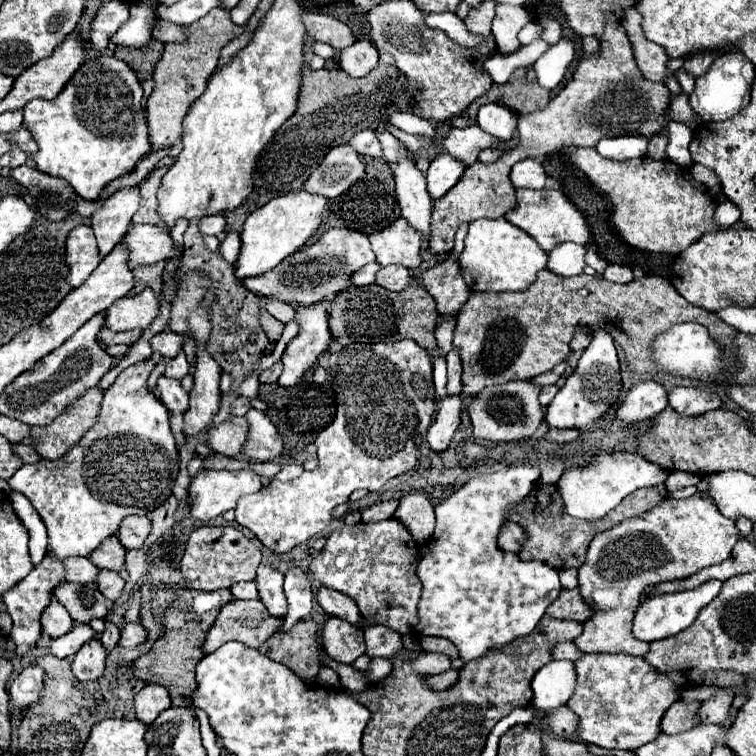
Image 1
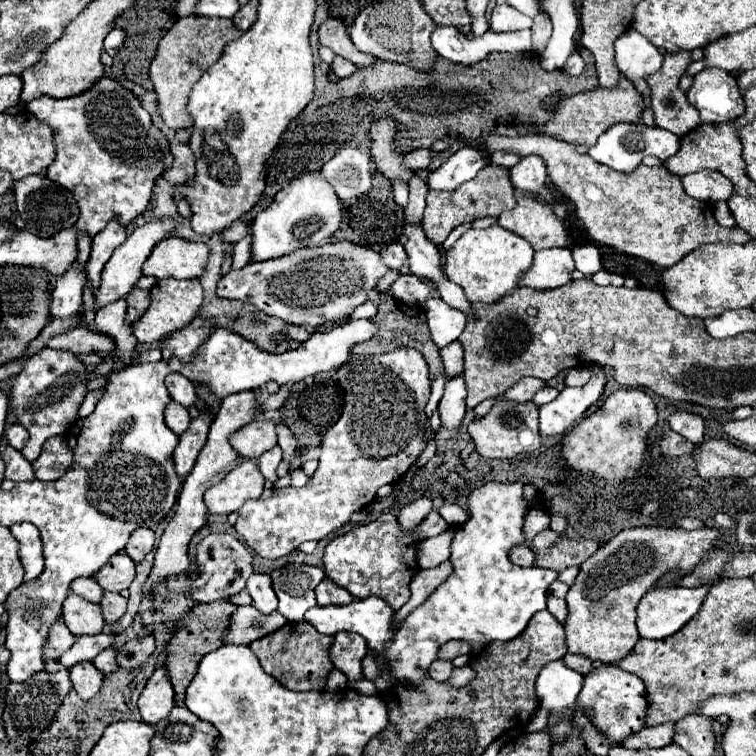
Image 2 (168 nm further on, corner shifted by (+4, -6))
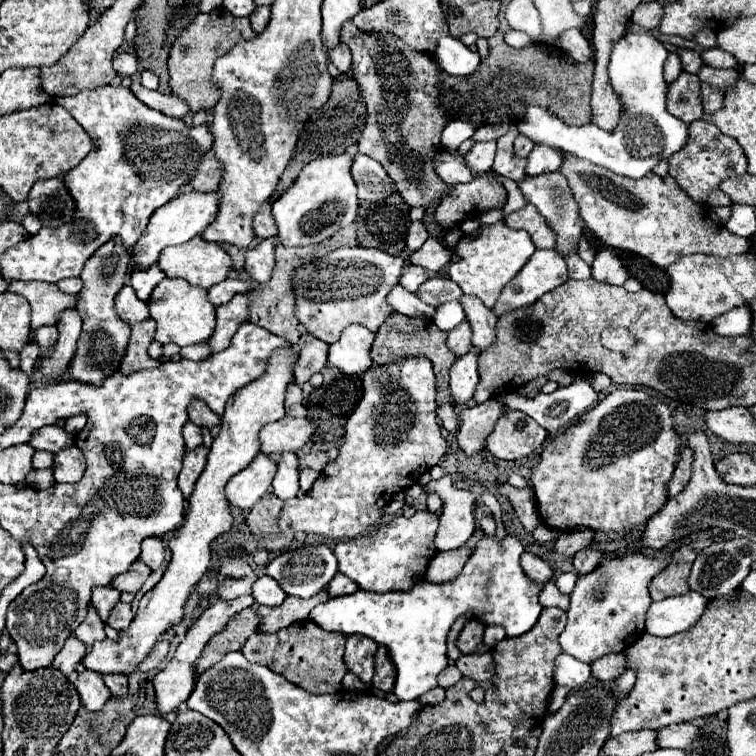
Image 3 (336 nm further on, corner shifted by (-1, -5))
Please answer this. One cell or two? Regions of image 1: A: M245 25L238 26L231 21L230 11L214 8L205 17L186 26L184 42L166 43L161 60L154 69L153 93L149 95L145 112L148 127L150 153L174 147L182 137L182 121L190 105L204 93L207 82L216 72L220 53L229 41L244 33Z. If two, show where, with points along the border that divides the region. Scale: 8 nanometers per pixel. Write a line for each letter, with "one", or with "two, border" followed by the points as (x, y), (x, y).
A: one

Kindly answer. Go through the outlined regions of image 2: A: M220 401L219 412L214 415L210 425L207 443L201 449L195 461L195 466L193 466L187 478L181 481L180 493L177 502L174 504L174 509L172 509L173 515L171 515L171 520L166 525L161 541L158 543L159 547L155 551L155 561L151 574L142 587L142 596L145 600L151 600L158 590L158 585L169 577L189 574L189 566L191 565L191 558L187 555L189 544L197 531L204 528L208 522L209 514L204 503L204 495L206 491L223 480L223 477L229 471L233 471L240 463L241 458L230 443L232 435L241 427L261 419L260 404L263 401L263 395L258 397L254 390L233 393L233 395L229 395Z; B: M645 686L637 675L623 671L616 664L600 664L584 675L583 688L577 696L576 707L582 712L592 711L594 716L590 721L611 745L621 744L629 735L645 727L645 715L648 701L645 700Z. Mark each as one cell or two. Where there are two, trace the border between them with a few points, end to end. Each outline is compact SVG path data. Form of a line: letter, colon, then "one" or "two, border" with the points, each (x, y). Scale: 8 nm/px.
A: one
B: one

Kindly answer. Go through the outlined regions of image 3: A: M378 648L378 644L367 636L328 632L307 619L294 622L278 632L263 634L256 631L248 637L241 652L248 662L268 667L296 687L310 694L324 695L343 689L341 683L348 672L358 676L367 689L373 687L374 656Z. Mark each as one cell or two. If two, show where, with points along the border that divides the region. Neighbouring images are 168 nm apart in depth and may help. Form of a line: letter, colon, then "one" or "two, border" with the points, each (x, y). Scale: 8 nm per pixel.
A: two, border (347, 636), (344, 641), (342, 659), (349, 671)

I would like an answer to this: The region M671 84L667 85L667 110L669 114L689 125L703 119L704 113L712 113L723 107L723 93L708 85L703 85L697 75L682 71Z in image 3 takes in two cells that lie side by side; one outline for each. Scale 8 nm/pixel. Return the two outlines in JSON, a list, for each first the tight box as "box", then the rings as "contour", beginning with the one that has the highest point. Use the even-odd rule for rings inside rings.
[{"box":[667,71,705,125],"contour":[[[682,71],[671,84],[667,85],[667,110],[669,114],[689,125],[703,119],[705,113],[700,79],[697,75]]]},{"box":[701,85,723,113],"contour":[[[701,85],[702,102],[705,113],[718,111],[723,107],[723,93],[708,85]]]}]

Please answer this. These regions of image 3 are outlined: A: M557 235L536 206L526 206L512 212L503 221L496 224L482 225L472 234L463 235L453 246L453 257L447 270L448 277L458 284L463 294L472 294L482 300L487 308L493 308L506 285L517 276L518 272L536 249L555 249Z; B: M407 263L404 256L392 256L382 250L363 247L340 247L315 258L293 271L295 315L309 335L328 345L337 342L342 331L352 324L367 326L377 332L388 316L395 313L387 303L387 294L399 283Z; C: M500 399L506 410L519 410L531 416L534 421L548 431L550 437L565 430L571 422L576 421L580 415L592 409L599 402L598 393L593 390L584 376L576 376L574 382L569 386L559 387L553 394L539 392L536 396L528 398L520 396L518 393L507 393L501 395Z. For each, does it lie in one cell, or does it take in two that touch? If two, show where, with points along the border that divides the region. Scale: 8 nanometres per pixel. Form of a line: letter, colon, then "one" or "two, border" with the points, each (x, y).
A: two, border (502, 221), (509, 227), (523, 229), (537, 248)
B: one
C: one

